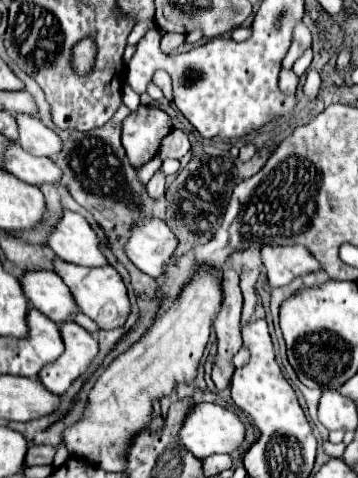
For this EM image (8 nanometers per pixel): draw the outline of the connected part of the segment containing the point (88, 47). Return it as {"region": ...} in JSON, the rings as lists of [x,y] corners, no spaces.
{"region":[[[84,38],[80,40],[76,46],[74,46],[74,70],[78,74],[84,74],[92,68],[94,64],[94,54],[96,54],[96,48],[94,48],[94,40],[92,38]]]}

